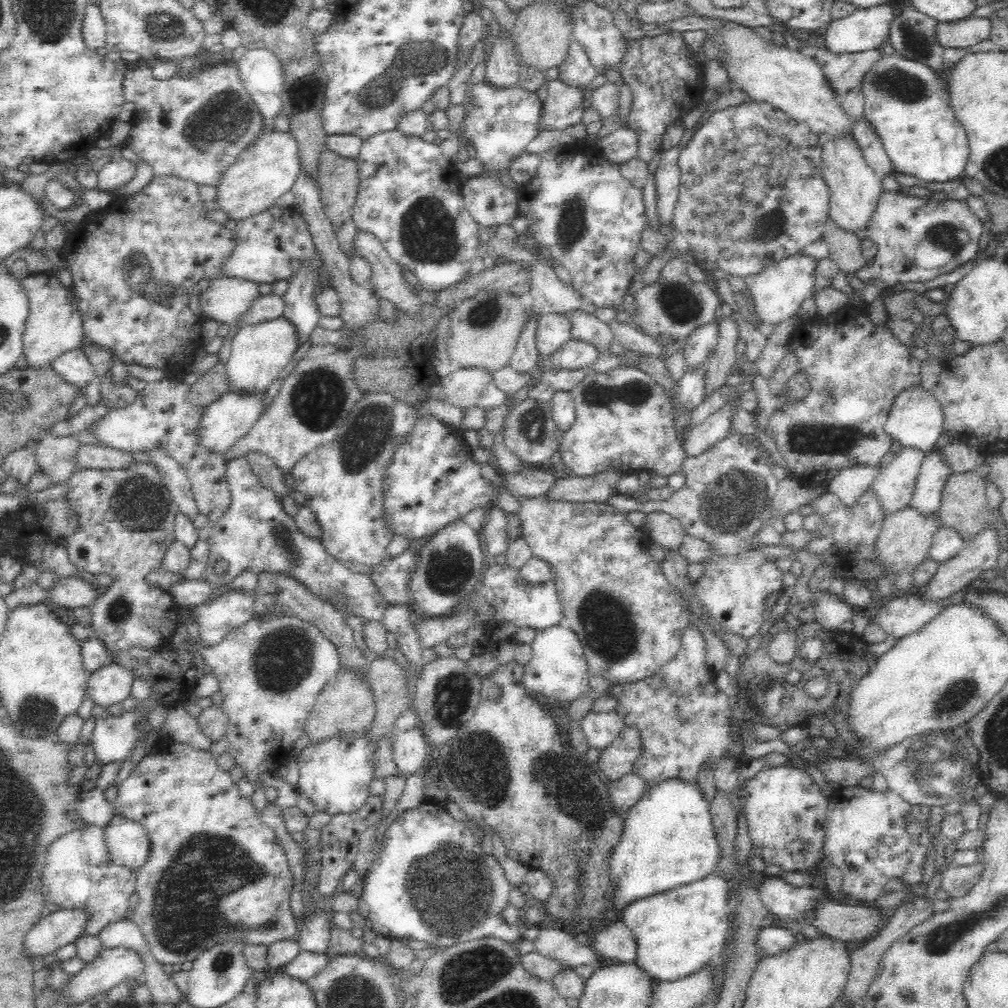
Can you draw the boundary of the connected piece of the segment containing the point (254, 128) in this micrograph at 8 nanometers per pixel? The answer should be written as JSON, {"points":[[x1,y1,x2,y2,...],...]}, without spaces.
{"points":[[218,59,218,62,208,62,206,66,187,76,177,74,166,80,157,80,146,61,139,60,125,69,122,86,125,100,133,102,135,106,125,144,152,168,154,176,172,175,197,185,216,186,221,174,256,140,264,126,258,107,239,79,236,63]]}

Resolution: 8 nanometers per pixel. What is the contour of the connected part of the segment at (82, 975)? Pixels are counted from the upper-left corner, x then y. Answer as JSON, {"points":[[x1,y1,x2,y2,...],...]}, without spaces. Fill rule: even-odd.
{"points":[[115,947,105,949,89,963,82,966,80,972,69,975,66,982,57,988,57,1004,64,1006,80,1006,86,1000,94,998,96,994,102,994,114,988,114,986,129,980,142,981,141,976,144,972,144,964,140,955,125,947]]}

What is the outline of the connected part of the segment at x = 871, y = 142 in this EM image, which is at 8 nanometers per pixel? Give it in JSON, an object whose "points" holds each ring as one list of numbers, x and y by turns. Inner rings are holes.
{"points":[[864,117,852,126,852,132,858,139,858,145,864,153,866,162,879,177,883,178,895,172,888,153,884,150,879,138,873,133,870,125,865,122]]}

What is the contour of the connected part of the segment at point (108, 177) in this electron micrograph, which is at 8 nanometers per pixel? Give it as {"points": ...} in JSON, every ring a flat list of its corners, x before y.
{"points":[[109,148,112,159,104,164,97,172,97,181,95,189,100,192,111,193,116,188,125,185,133,178,136,172,134,163,122,158,120,152]]}

